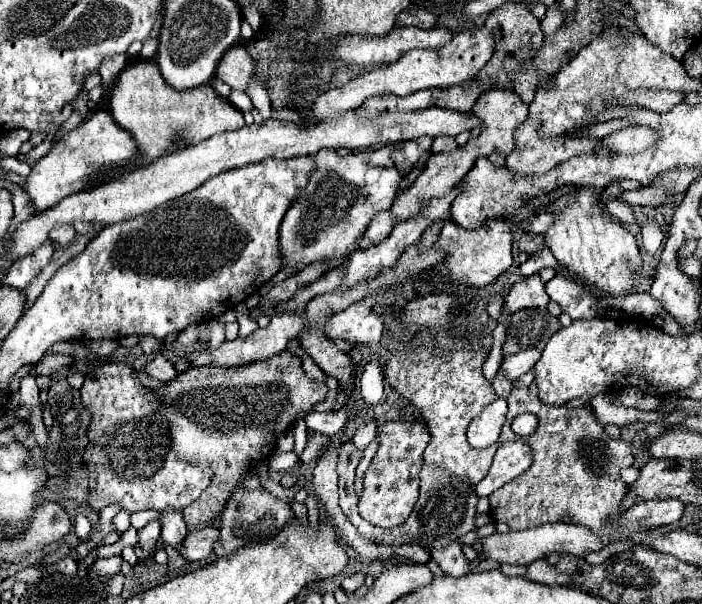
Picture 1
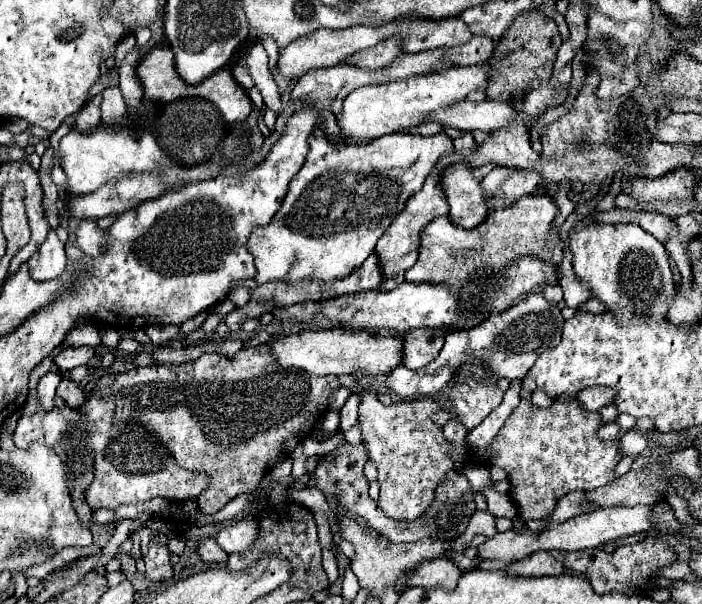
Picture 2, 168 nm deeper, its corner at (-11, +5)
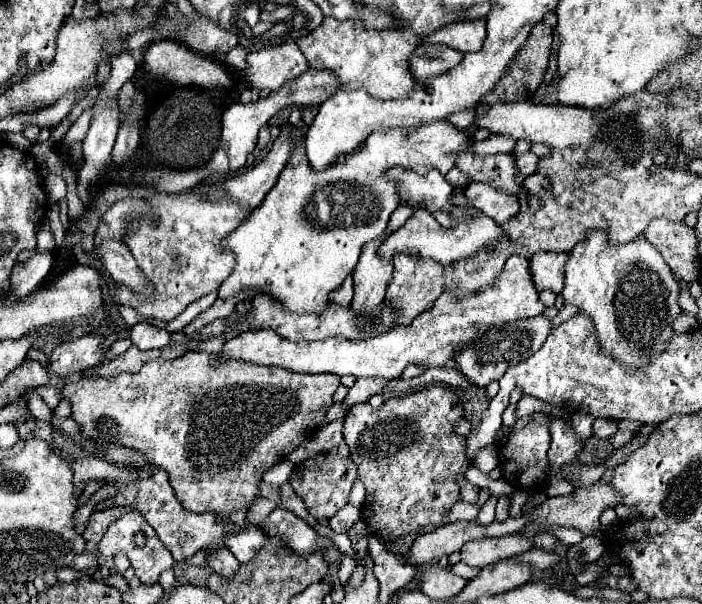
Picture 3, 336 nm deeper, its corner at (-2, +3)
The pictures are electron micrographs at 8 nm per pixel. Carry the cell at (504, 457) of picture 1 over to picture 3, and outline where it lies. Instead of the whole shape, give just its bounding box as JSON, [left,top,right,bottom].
[475,445,499,475]

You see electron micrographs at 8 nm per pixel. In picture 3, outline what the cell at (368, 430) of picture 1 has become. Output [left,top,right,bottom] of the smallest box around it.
[349,479,365,505]

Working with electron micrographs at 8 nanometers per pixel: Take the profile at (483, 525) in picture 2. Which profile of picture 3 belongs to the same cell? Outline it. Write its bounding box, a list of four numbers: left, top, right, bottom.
[473,497,497,525]

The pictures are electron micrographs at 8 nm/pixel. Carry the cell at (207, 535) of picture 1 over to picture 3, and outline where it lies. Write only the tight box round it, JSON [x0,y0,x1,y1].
[225,525,265,563]

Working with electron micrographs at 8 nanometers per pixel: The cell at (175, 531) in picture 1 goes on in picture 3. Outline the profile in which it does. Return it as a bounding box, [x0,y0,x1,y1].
[207,549,239,577]

